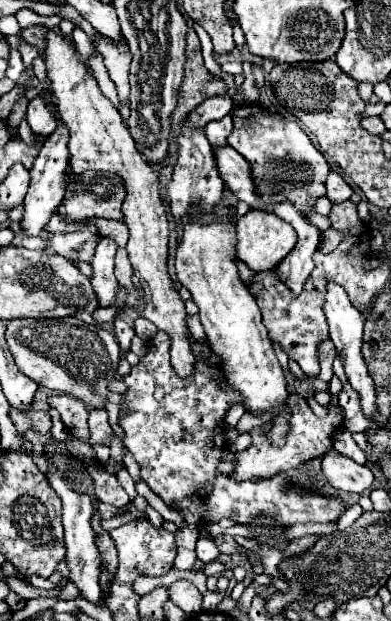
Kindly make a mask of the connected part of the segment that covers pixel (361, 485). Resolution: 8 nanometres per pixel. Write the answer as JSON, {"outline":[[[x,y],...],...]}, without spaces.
{"outline":[[[336,451],[324,455],[322,471],[334,489],[348,493],[364,493],[372,487],[374,481],[374,475],[368,465],[358,465]]]}

